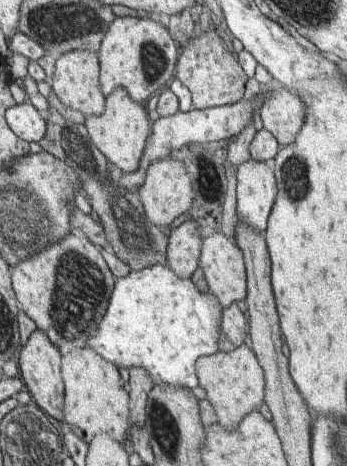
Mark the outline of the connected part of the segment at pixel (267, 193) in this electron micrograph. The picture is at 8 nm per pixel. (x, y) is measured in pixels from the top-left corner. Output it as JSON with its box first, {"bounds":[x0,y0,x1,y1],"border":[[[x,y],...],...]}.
{"bounds":[236,159,277,230],"border":[[[249,159],[238,164],[236,214],[253,230],[266,230],[277,200],[277,180],[270,163]]]}

